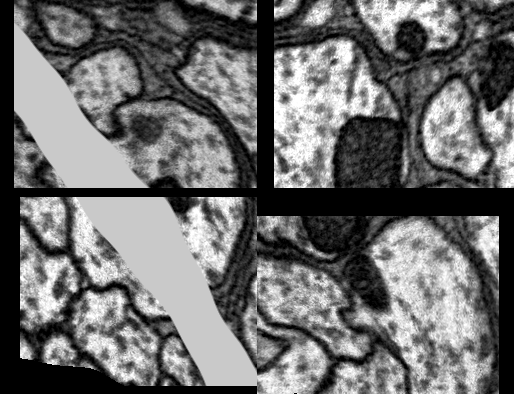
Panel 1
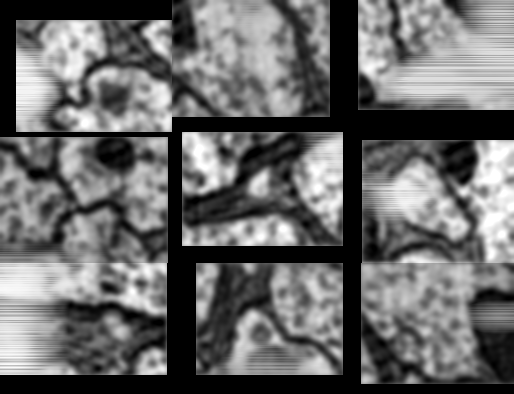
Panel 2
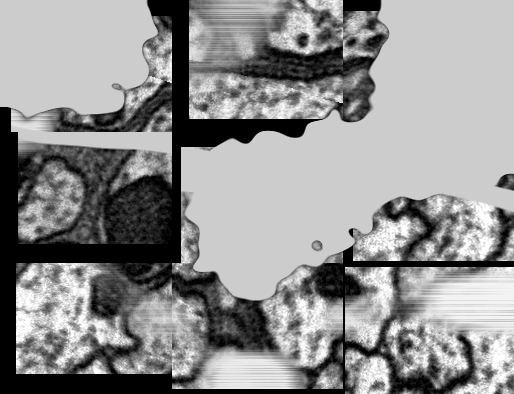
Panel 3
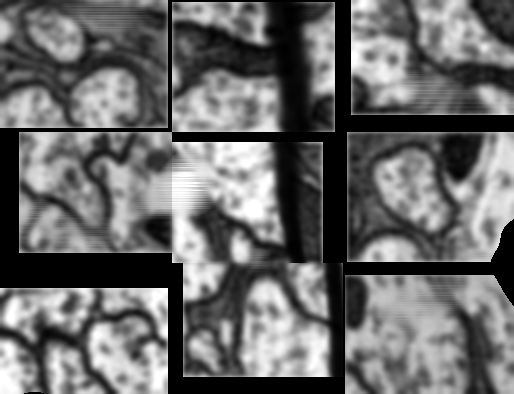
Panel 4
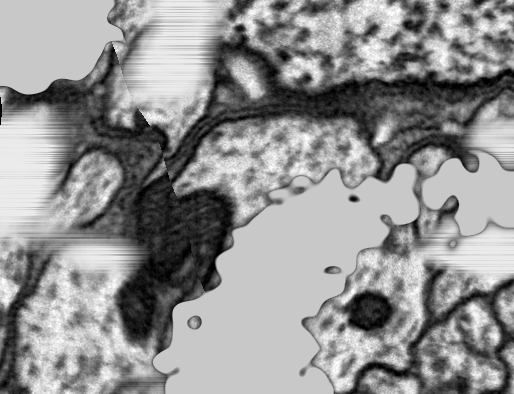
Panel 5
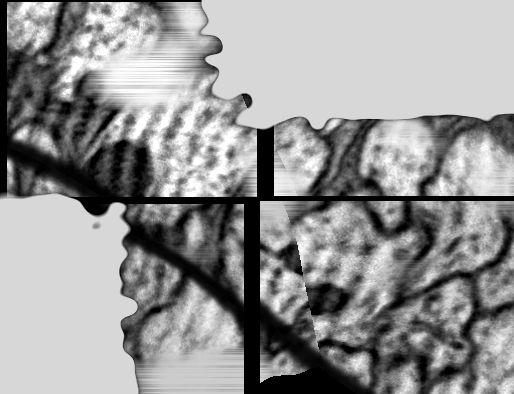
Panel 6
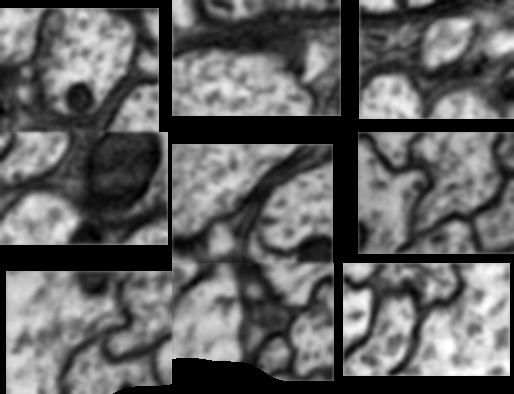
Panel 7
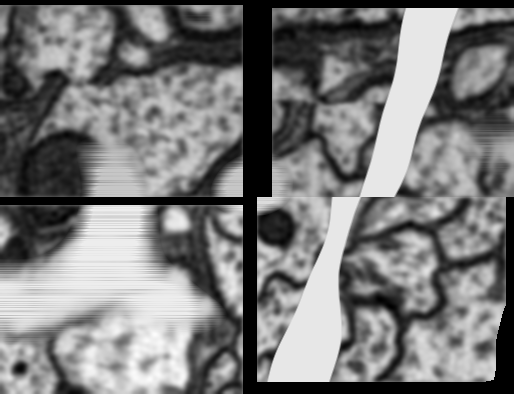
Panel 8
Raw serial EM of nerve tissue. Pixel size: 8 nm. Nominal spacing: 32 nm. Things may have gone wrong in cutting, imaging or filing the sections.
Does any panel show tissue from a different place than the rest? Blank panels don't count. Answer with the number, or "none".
none

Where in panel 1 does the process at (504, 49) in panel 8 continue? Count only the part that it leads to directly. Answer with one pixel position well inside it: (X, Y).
(66, 26)

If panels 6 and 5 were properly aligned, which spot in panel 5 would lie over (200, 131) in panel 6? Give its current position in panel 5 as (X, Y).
(287, 170)

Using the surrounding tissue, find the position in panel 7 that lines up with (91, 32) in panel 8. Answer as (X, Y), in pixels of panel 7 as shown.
(114, 43)

